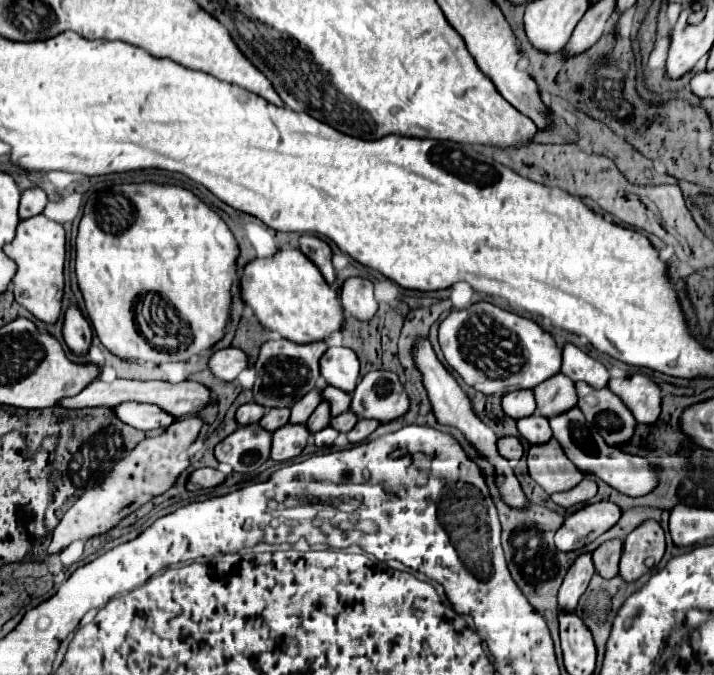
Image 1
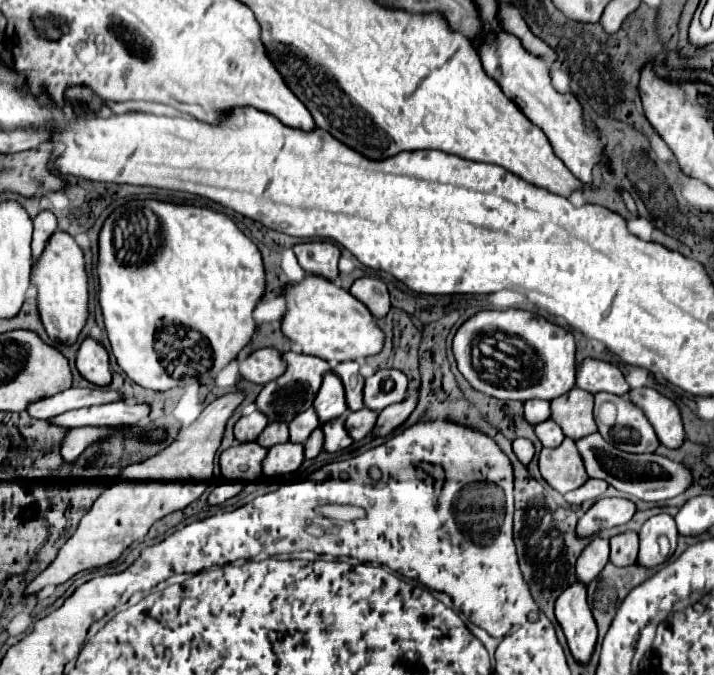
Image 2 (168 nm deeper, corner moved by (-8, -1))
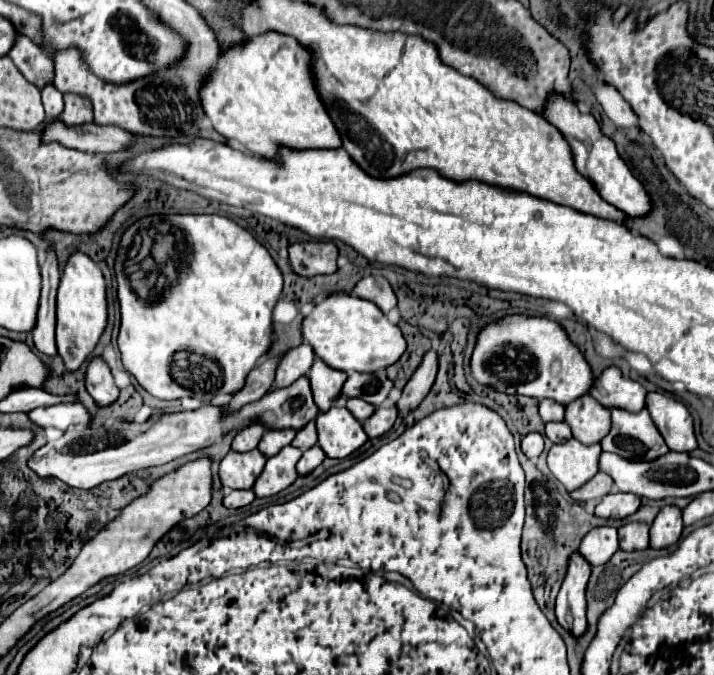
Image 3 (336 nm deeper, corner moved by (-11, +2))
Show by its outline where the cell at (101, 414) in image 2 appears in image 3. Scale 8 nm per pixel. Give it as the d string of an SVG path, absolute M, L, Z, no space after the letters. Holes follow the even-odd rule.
M54 404L44 408L34 408L28 418L40 428L66 430L68 426L88 426L90 414L82 404Z

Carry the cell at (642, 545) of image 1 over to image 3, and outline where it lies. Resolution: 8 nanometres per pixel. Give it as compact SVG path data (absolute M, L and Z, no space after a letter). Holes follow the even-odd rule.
M664 506L650 526L650 546L666 548L678 542L682 534L682 512L678 506Z

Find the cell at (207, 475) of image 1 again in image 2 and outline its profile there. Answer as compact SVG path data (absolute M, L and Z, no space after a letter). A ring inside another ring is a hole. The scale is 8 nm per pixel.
M221 481L221 483L217 483L217 485L211 489L211 493L209 493L209 505L221 505L223 501L235 497L241 489L243 489L243 483Z

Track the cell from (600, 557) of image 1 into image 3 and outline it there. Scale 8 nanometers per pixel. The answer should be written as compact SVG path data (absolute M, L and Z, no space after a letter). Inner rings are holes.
M628 522L618 530L620 536L620 548L626 552L632 550L644 550L650 544L650 536L648 536L650 526L644 522Z

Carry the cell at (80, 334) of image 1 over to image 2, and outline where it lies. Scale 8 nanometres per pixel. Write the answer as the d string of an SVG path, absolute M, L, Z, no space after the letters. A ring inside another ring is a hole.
M93 337L83 339L83 343L77 351L77 369L87 381L91 381L99 387L105 387L111 383L109 355L107 355L105 347Z

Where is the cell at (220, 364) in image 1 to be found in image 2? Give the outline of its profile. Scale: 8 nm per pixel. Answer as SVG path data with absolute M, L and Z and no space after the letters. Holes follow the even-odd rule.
M257 349L245 359L237 359L239 373L245 381L251 383L267 383L277 379L285 371L285 363L281 361L281 353L275 349Z

